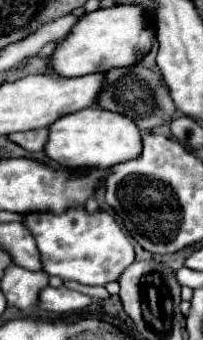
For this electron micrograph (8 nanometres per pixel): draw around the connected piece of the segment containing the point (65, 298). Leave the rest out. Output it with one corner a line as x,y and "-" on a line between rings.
47,286
45,290
41,290
39,302
37,302
39,308
49,312
71,312
71,310
81,310
89,304
91,304
89,296
69,290
65,286
59,286
59,288

